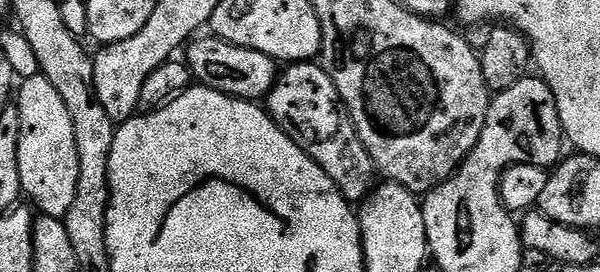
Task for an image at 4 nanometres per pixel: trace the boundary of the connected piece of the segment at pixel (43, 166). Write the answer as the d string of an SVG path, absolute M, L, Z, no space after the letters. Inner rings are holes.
M42 75L28 77L18 86L17 108L21 115L21 131L19 132L19 166L21 167L21 183L24 194L31 197L30 204L42 216L66 218L69 207L73 207L73 199L77 199L79 183L79 152L77 139L73 131L73 119L69 115L69 107L65 107L65 99L57 95L57 87L49 83Z

